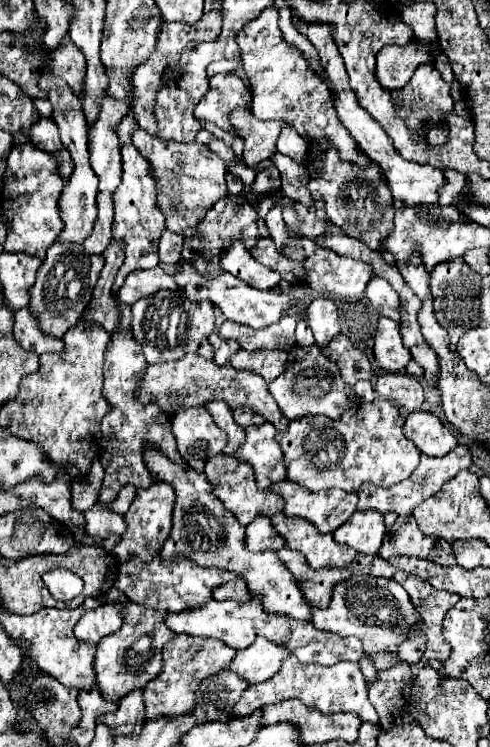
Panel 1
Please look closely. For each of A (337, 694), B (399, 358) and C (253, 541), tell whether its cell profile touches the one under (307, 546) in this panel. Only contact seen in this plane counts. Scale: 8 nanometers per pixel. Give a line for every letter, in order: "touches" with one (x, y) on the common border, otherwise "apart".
A: apart
B: apart
C: touches (277, 531)

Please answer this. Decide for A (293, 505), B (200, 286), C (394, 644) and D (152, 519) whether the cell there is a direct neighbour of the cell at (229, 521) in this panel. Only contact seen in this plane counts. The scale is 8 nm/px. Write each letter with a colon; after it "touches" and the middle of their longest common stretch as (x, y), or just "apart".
A: apart
B: apart
C: touches (311, 613)
D: touches (172, 510)

